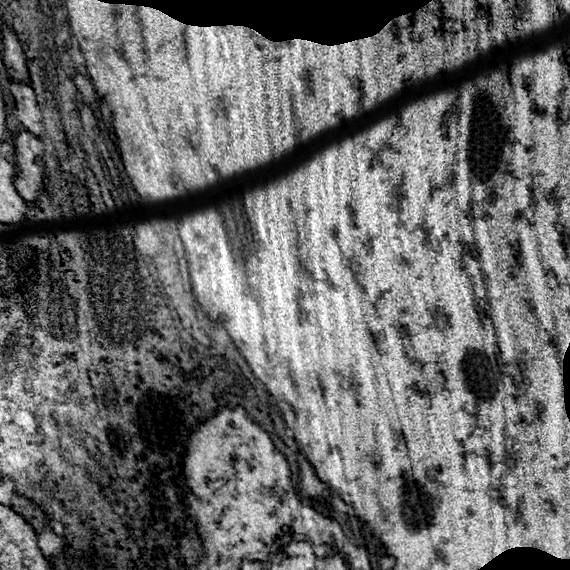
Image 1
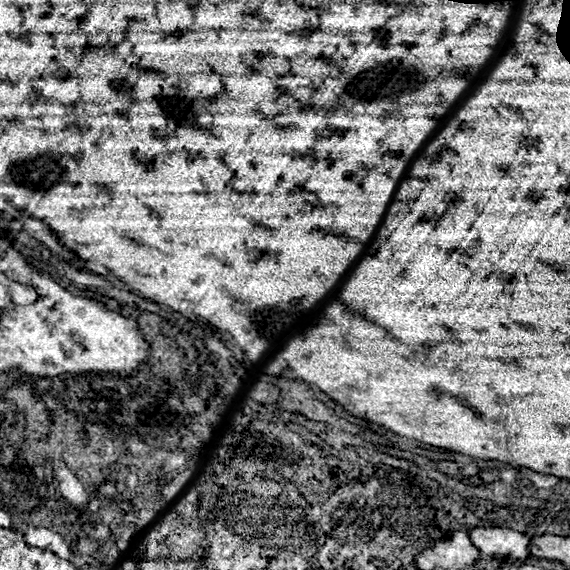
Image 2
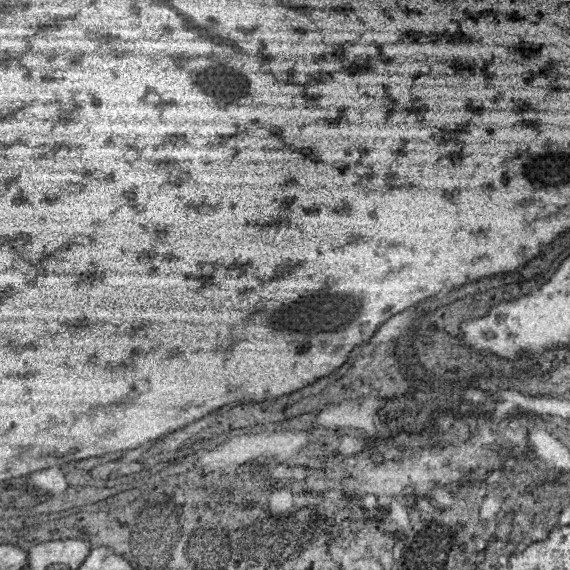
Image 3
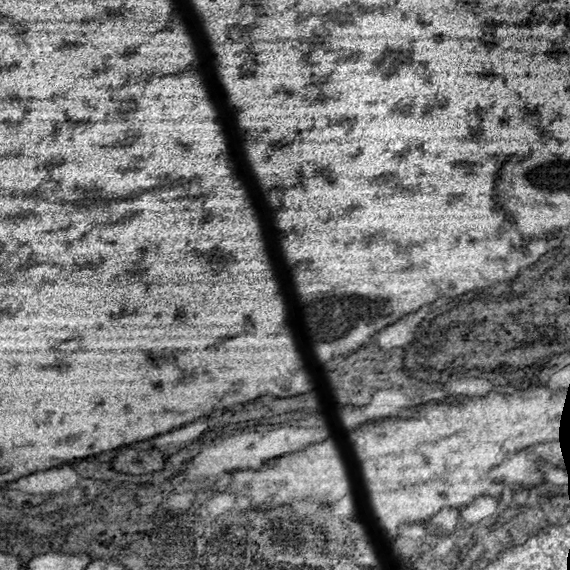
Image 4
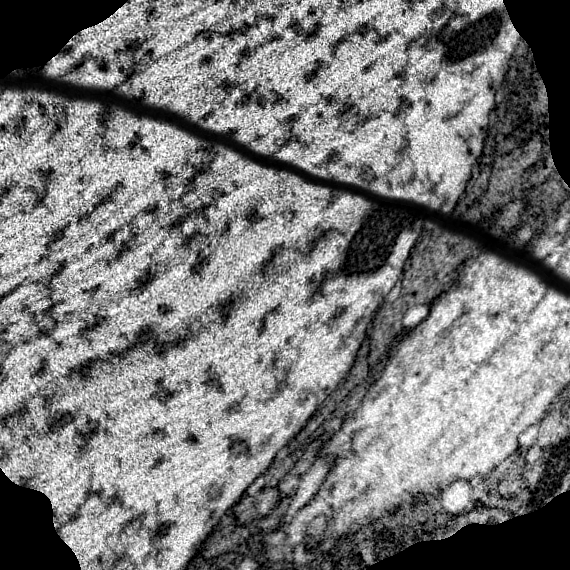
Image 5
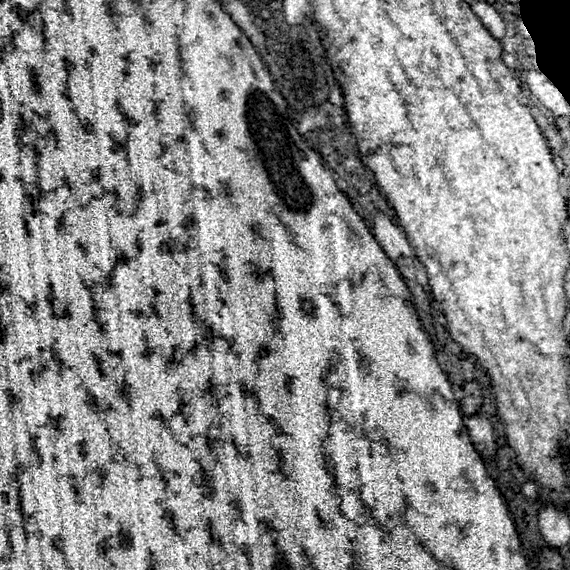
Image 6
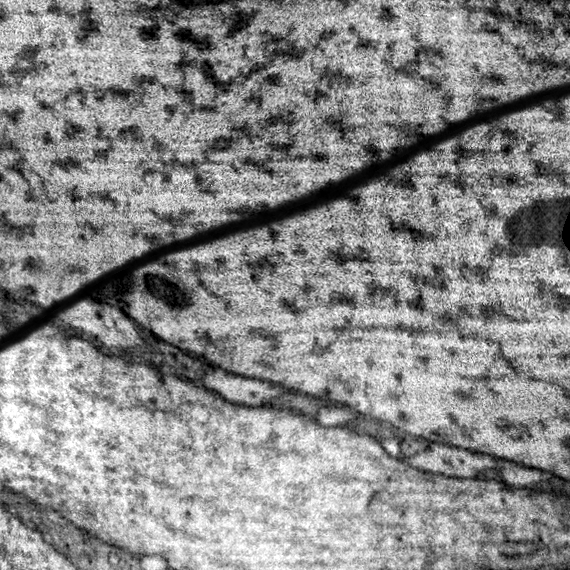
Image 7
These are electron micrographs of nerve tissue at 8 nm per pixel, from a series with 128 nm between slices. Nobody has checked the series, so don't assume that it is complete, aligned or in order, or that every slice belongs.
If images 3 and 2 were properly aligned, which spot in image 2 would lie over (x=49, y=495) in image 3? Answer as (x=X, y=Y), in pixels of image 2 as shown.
(x=517, y=493)

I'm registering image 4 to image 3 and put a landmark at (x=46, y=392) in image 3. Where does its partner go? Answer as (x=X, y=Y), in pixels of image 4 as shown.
(x=54, y=389)

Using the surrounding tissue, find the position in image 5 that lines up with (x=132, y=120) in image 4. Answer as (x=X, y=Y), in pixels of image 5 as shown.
(x=74, y=236)

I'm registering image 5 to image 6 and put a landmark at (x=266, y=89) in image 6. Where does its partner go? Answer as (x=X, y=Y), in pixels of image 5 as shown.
(x=448, y=205)

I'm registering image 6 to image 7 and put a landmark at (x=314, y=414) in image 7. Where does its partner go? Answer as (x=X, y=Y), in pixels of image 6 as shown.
(x=424, y=291)

